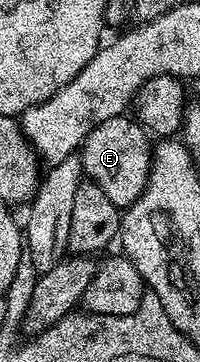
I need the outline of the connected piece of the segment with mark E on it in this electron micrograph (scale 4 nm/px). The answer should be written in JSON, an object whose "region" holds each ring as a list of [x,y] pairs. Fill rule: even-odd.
{"region":[[[127,114],[110,117],[110,121],[102,121],[84,139],[84,144],[79,149],[82,169],[85,176],[114,201],[114,205],[127,209],[144,191],[148,183],[148,169],[152,161],[150,150],[149,132],[145,131],[135,118]]]}

